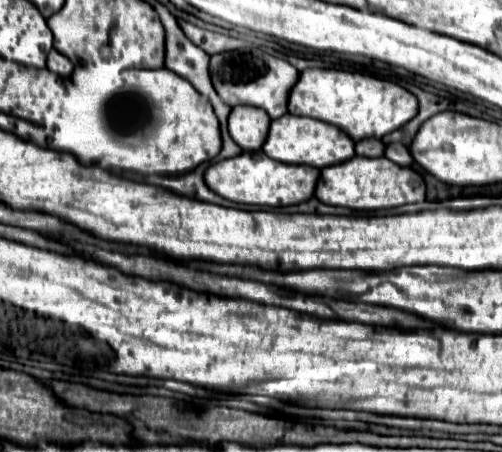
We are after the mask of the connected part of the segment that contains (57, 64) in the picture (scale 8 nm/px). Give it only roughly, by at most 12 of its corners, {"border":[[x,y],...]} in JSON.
{"border":[[56,49],[48,53],[46,67],[68,77],[74,69],[68,57]]}

